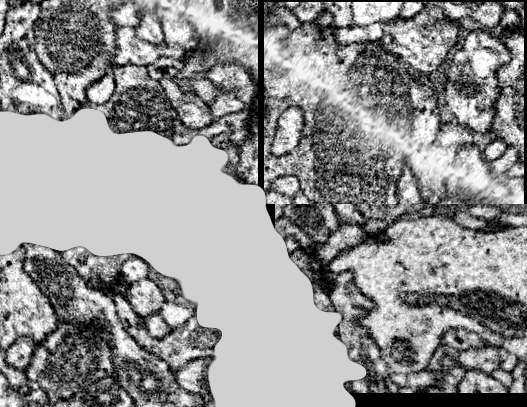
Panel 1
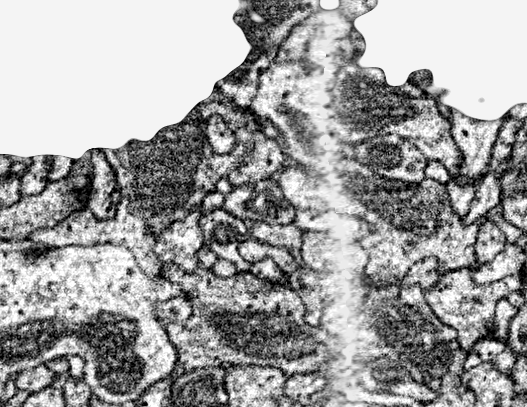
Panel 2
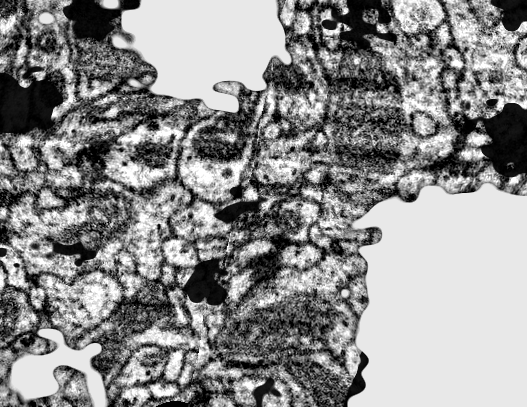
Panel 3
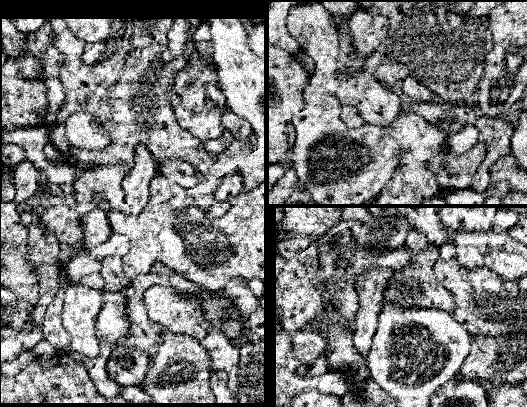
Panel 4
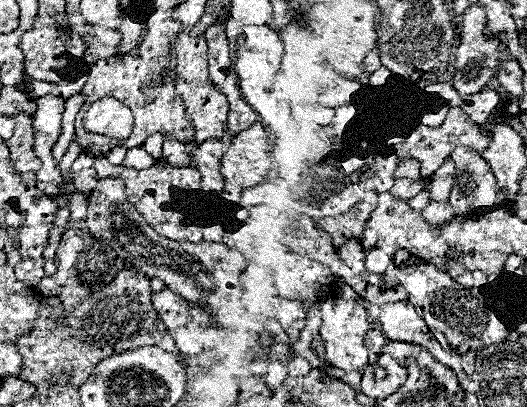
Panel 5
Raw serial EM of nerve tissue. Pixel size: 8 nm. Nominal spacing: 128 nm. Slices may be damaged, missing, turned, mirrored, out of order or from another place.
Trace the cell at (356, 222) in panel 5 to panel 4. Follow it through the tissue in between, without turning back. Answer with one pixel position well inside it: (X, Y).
(63, 221)

